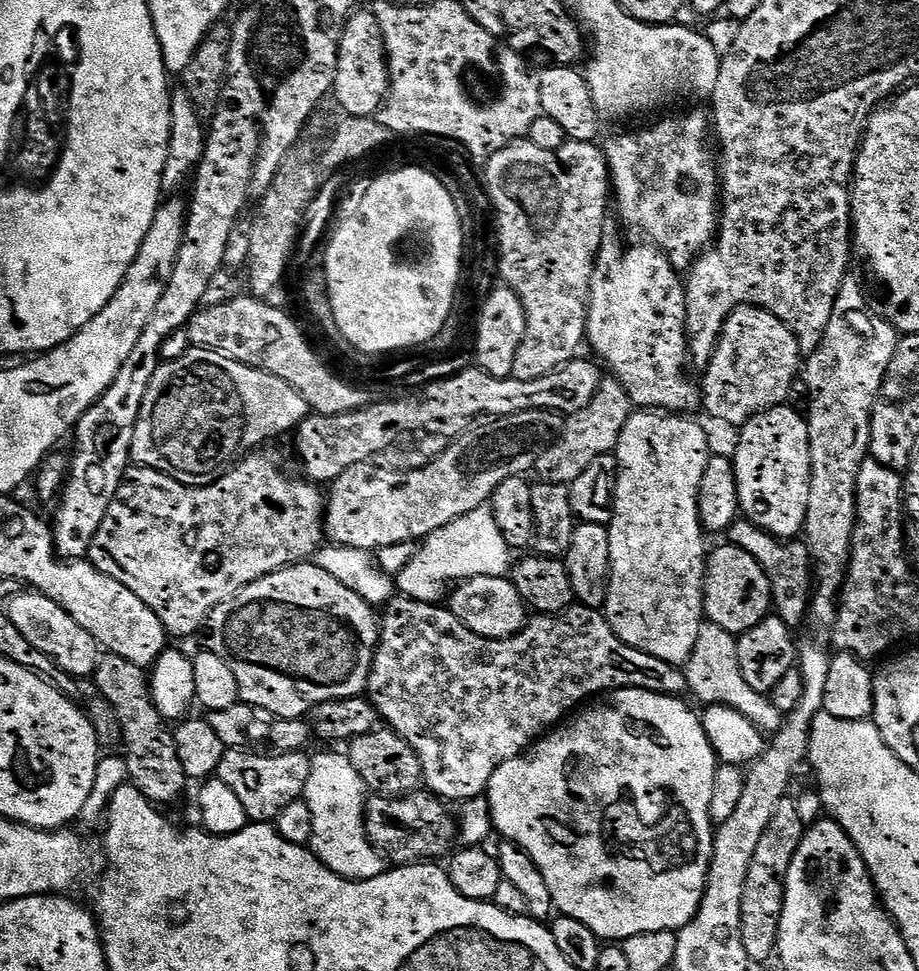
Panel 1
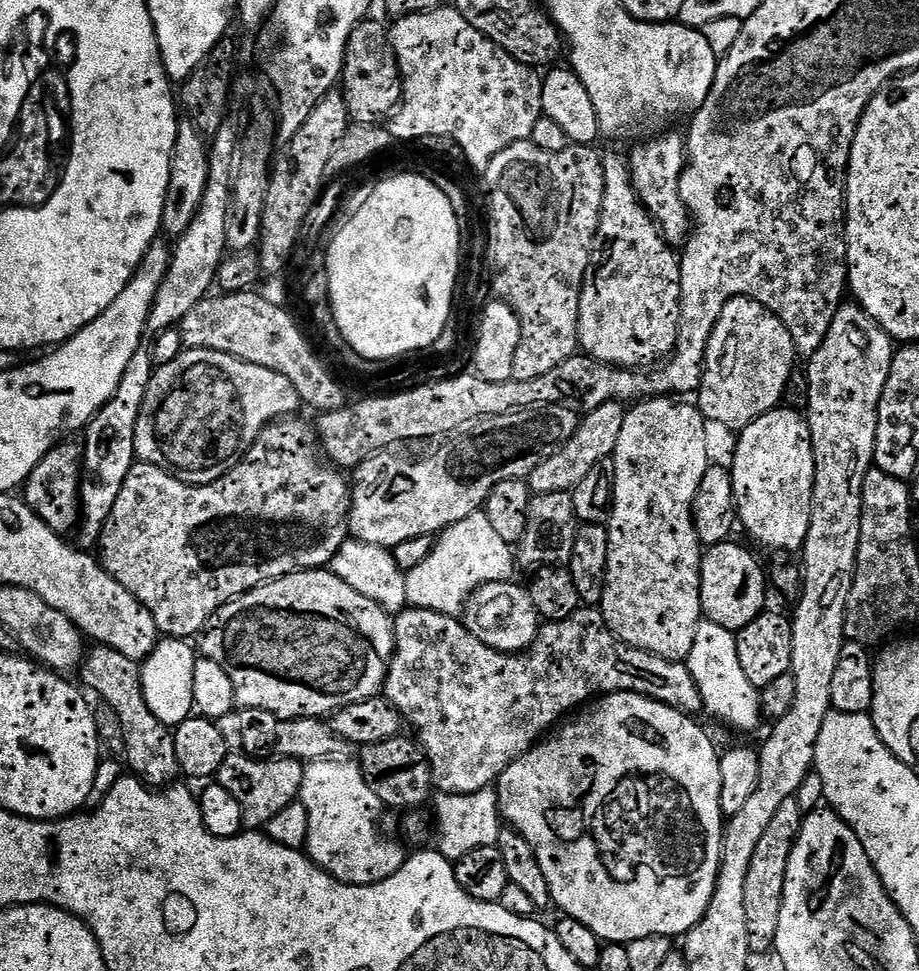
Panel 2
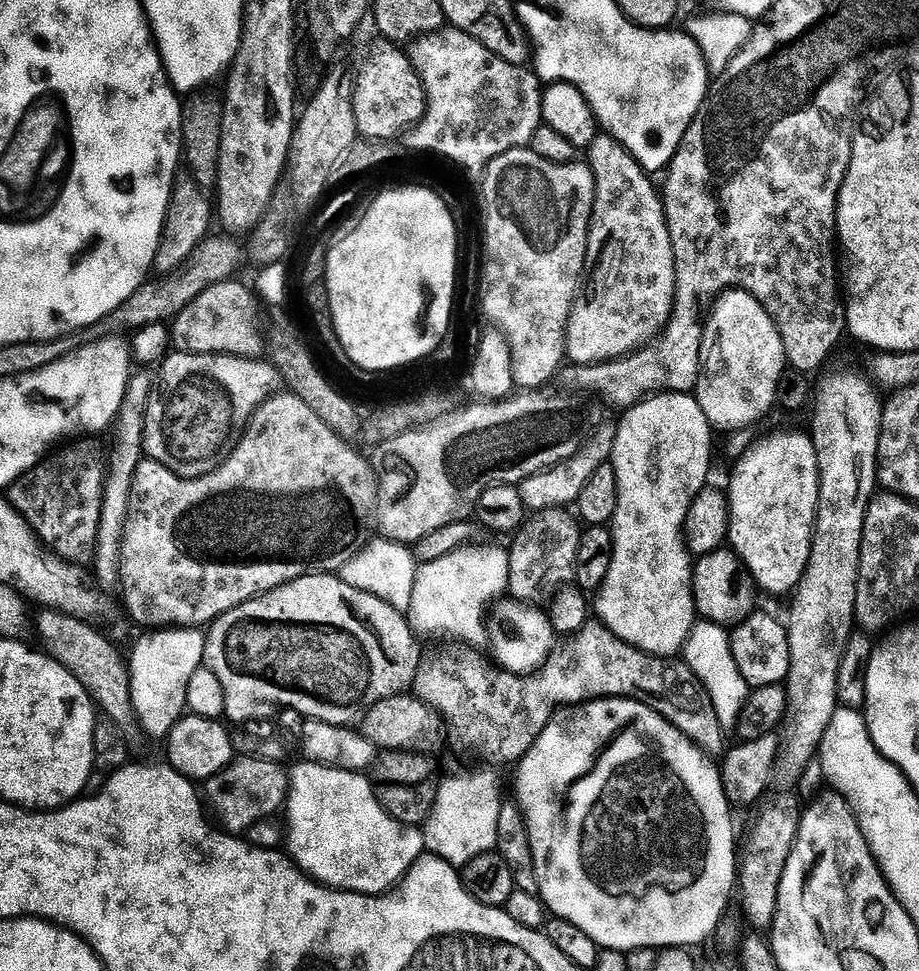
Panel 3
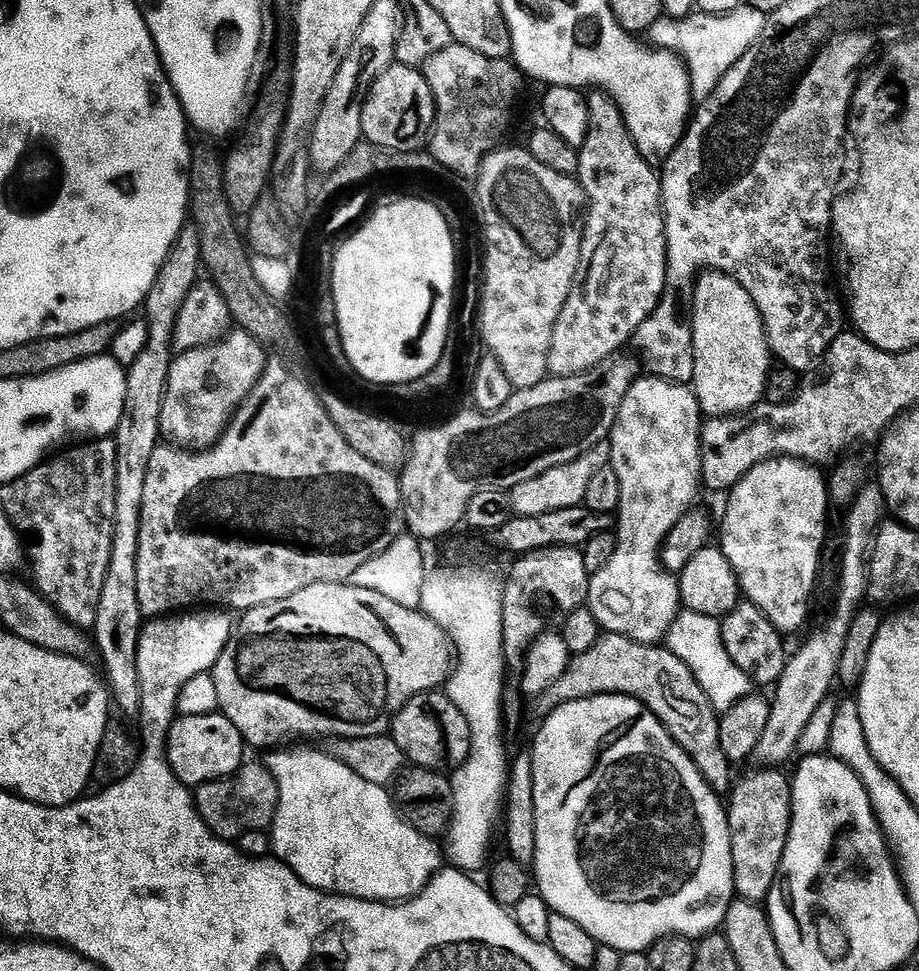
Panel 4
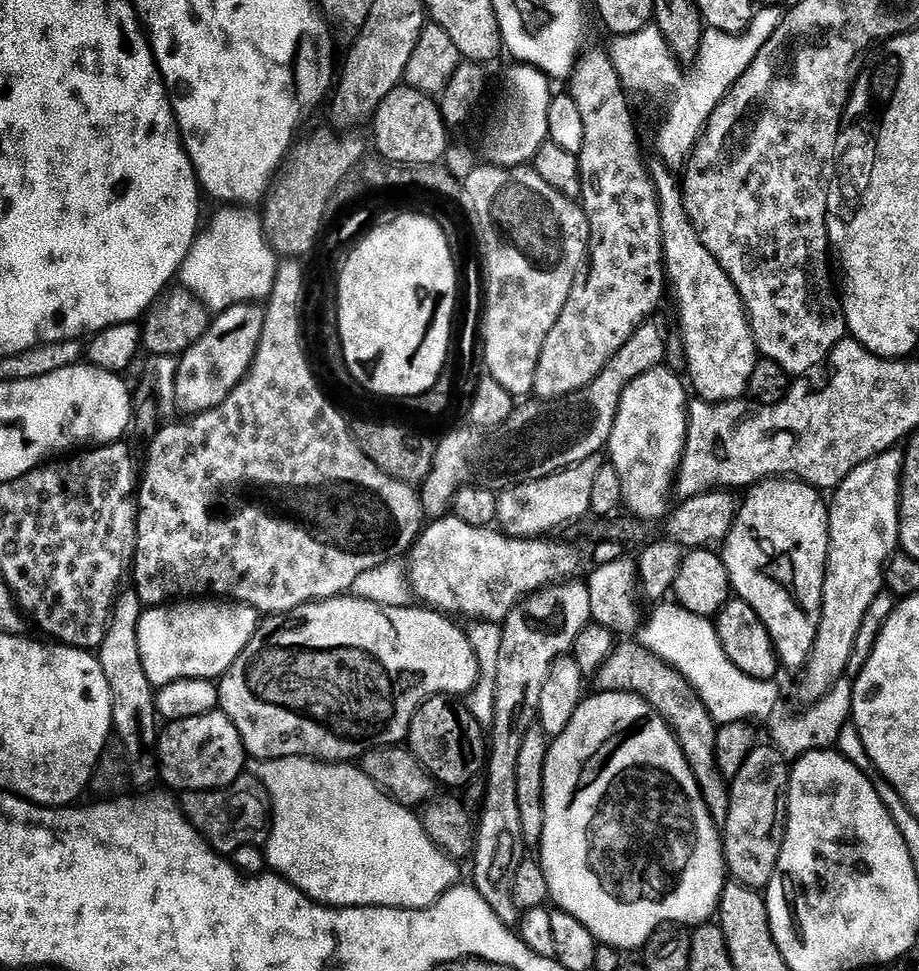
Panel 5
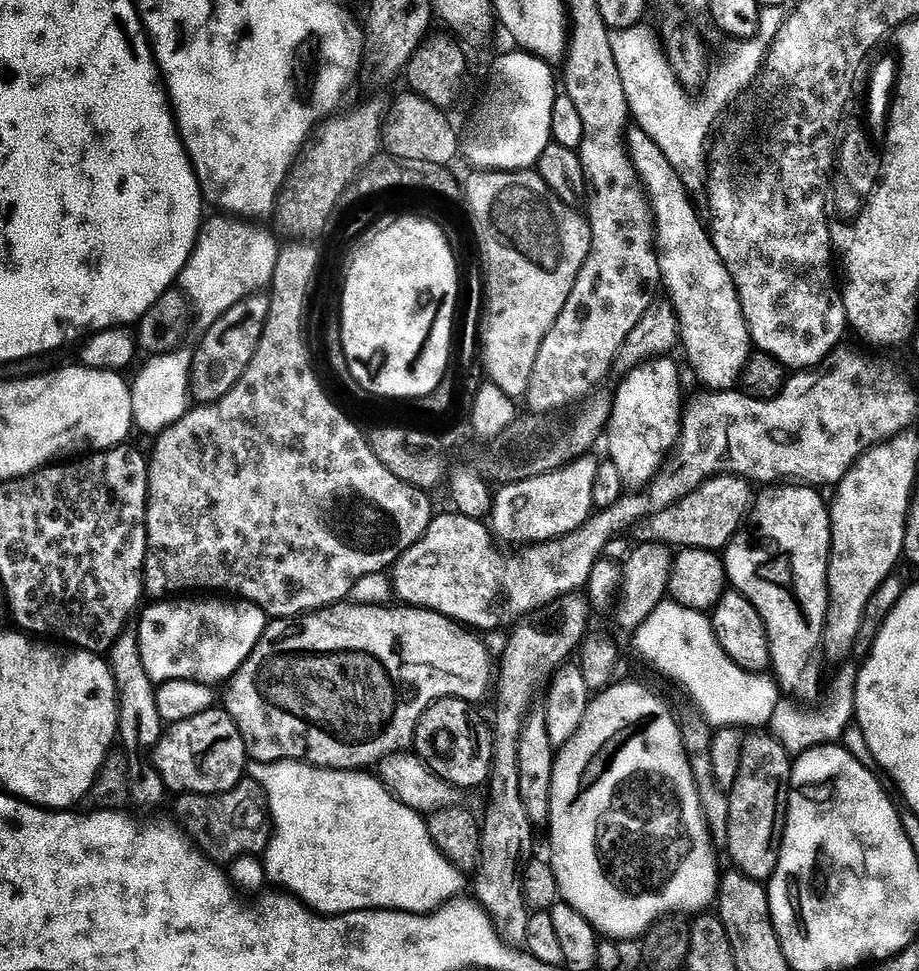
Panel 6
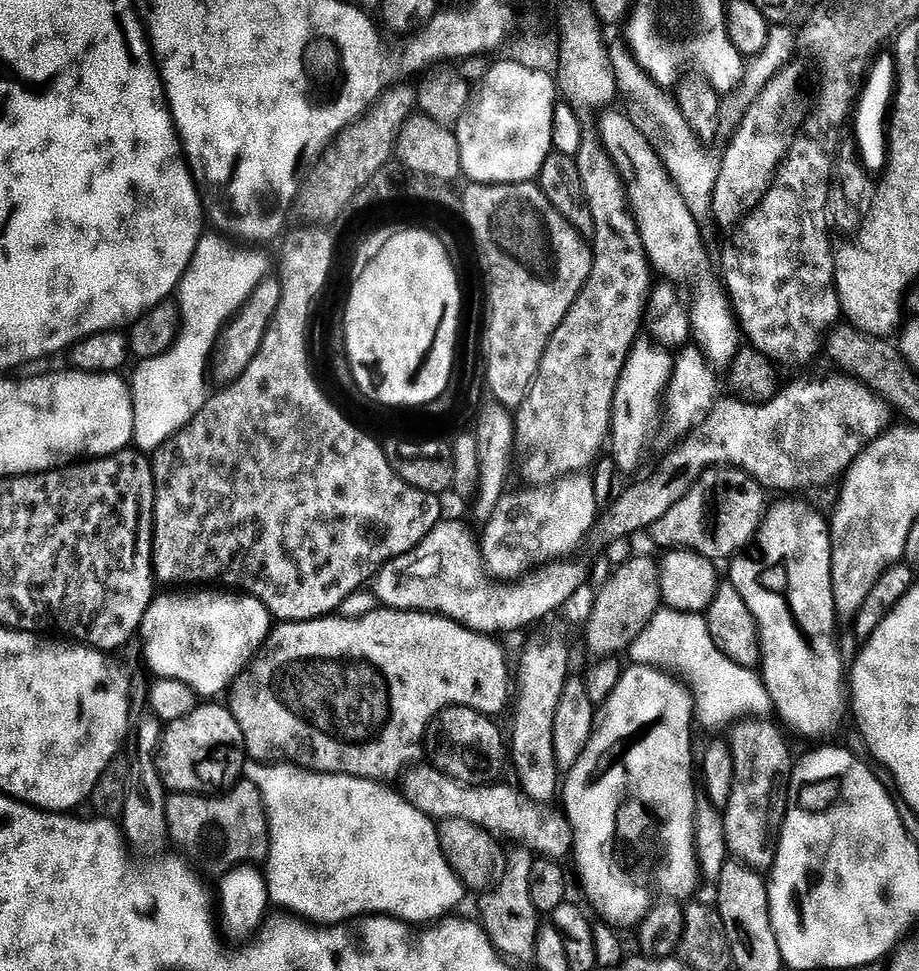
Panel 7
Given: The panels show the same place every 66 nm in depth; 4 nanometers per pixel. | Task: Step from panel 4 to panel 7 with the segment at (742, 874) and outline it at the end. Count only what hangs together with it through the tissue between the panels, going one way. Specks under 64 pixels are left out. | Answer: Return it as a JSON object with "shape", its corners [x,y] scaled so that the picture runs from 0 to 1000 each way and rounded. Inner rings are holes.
{"shape":[[[806,739],[795,747],[797,755],[790,758],[799,781],[799,814],[794,814],[794,826],[786,836],[791,876],[824,896],[839,895],[844,888],[864,790],[857,762],[849,755],[850,747],[838,743],[836,739]]]}

